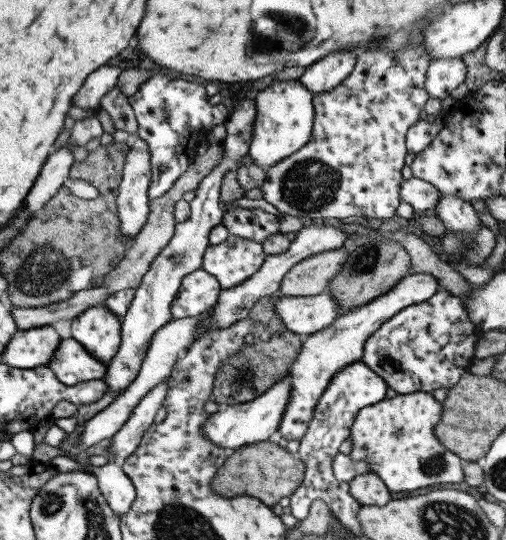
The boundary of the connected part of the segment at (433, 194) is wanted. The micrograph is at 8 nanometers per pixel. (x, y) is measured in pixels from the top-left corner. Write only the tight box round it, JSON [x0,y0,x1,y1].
[400,177,443,213]

